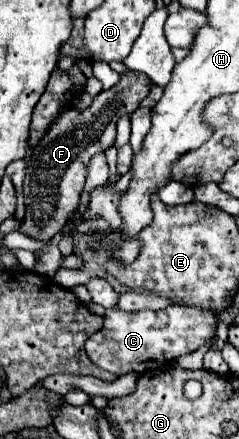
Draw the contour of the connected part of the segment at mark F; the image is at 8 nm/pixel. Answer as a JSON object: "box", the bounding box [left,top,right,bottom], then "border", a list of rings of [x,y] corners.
{"box":[20,72,152,240],"border":[[[126,72],[116,86],[100,92],[92,106],[84,112],[74,108],[64,110],[54,124],[46,130],[42,140],[30,148],[24,174],[24,206],[26,216],[20,224],[20,232],[34,240],[50,240],[54,234],[62,230],[68,216],[78,208],[80,192],[86,180],[86,166],[92,154],[110,148],[116,138],[116,120],[122,114],[132,114],[138,104],[146,98],[152,82],[144,74]]]}

